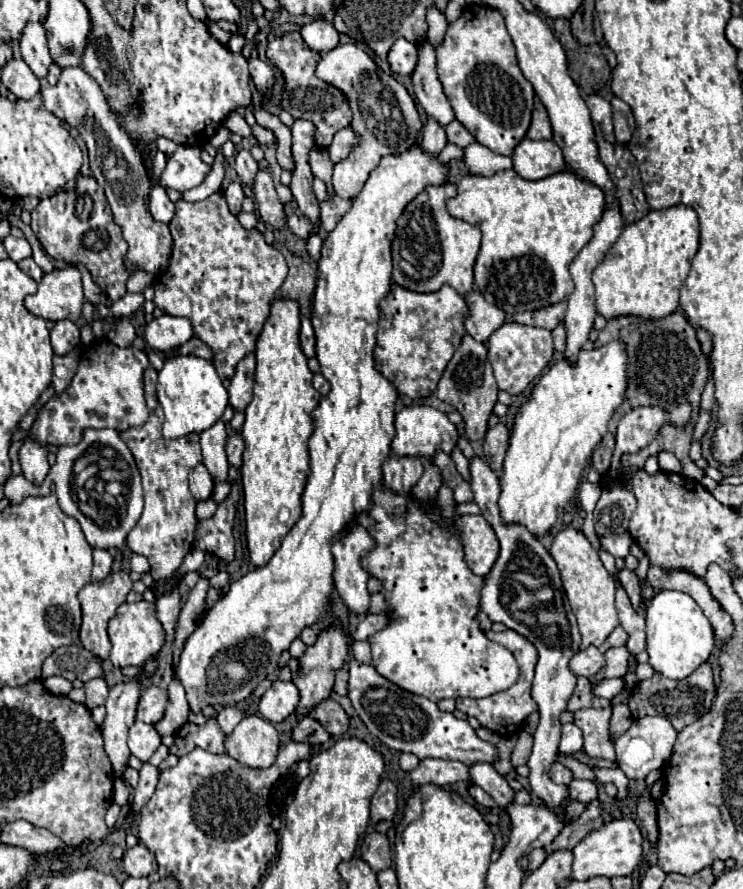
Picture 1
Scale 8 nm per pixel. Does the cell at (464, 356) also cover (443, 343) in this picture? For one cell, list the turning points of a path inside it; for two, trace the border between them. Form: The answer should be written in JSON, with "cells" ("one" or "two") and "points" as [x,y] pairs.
{"cells":"two","points":[[434,396],[438,382],[446,366],[448,366],[448,362],[454,356],[454,352],[460,347],[462,338],[467,333]]}

